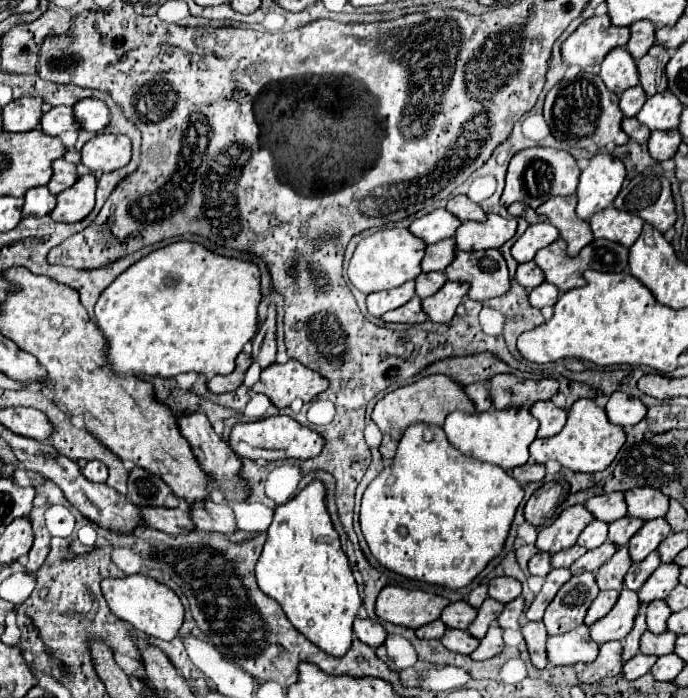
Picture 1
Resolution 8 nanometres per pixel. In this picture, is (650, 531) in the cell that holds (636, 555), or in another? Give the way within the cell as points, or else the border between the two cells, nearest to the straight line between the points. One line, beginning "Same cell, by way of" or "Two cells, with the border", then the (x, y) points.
Same cell, by way of (644, 542)

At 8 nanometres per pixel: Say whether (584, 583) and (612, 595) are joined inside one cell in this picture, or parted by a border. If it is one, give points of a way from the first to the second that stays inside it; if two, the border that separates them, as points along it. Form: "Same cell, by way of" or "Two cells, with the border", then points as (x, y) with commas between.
Two cells, with the border (584, 623), (585, 616), (587, 615), (587, 610), (589, 610), (591, 604), (593, 603), (593, 600), (597, 598), (600, 591)

